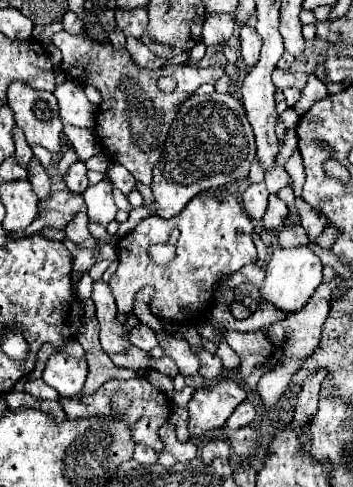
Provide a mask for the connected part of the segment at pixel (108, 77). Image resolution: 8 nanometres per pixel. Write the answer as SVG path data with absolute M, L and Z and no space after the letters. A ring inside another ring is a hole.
M66 31L54 33L52 43L62 51L64 73L80 85L96 87L102 95L102 103L98 107L96 117L96 135L104 153L124 165L134 175L134 179L144 185L152 185L152 167L162 155L162 145L176 115L178 103L186 95L196 91L200 85L214 85L224 75L222 65L198 67L192 61L184 65L172 65L168 69L170 75L176 77L178 87L174 93L166 95L156 87L156 81L164 75L164 71L138 67L126 47L116 47L110 41L94 41L86 33L70 35Z

